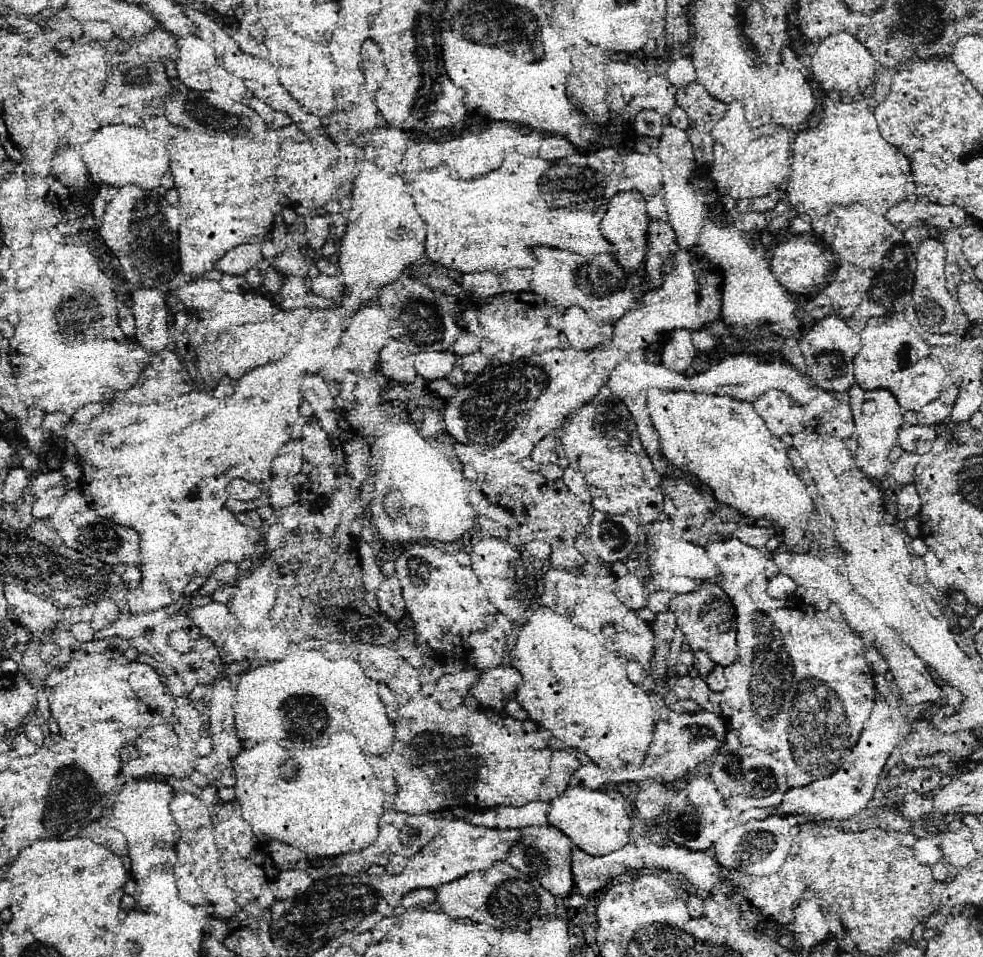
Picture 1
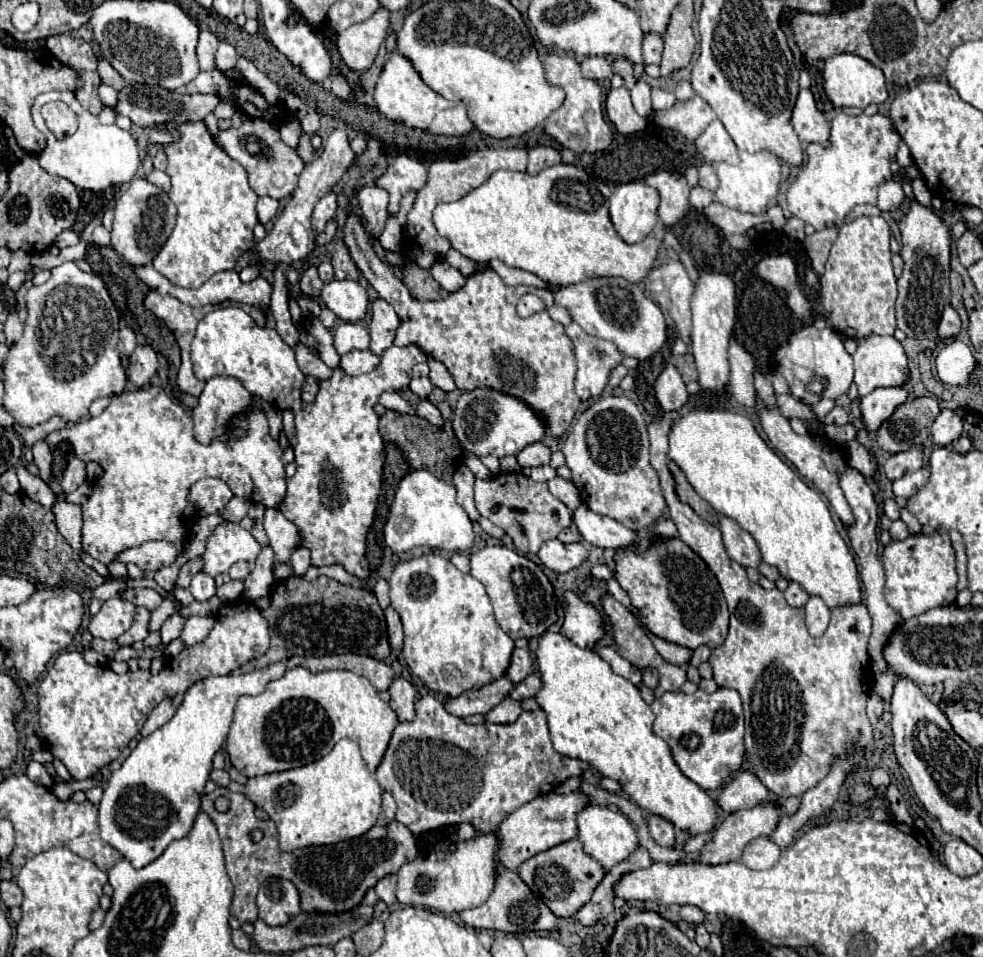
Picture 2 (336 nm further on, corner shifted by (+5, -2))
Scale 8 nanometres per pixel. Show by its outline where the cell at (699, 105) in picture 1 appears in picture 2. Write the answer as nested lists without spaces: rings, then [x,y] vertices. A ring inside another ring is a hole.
[[[699,96],[687,100],[687,102],[677,102],[671,110],[655,112],[653,120],[661,124],[663,128],[677,130],[683,134],[687,140],[695,140],[703,134],[703,128],[707,128],[713,120],[719,120],[711,106],[703,102]]]

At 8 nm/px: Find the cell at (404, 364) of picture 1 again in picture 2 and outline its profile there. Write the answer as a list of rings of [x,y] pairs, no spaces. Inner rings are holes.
[[[355,350],[355,352],[347,352],[341,356],[339,368],[343,372],[347,372],[349,376],[357,376],[357,374],[365,374],[375,370],[379,364],[379,356],[371,354],[369,350]]]

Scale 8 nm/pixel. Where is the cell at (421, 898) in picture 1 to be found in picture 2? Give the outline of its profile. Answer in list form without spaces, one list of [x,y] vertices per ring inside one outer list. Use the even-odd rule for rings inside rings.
[[[475,834],[471,840],[451,842],[445,850],[435,850],[429,856],[419,856],[397,872],[397,900],[405,906],[427,906],[439,912],[463,912],[467,908],[481,906],[495,888],[495,876],[499,838],[491,834]]]

